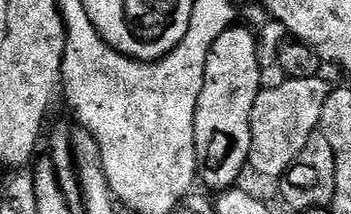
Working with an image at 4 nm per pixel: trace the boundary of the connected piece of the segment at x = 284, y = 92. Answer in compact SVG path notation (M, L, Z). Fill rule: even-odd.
M323 78L315 79L288 79L282 85L278 85L278 89L263 89L260 96L254 101L254 109L250 117L250 153L248 154L248 162L251 170L256 170L258 174L265 175L273 181L279 180L290 169L290 165L298 157L298 153L302 153L302 149L306 149L306 141L310 141L310 137L317 134L320 118L322 117L322 109L328 100L330 90L329 84L323 83Z

